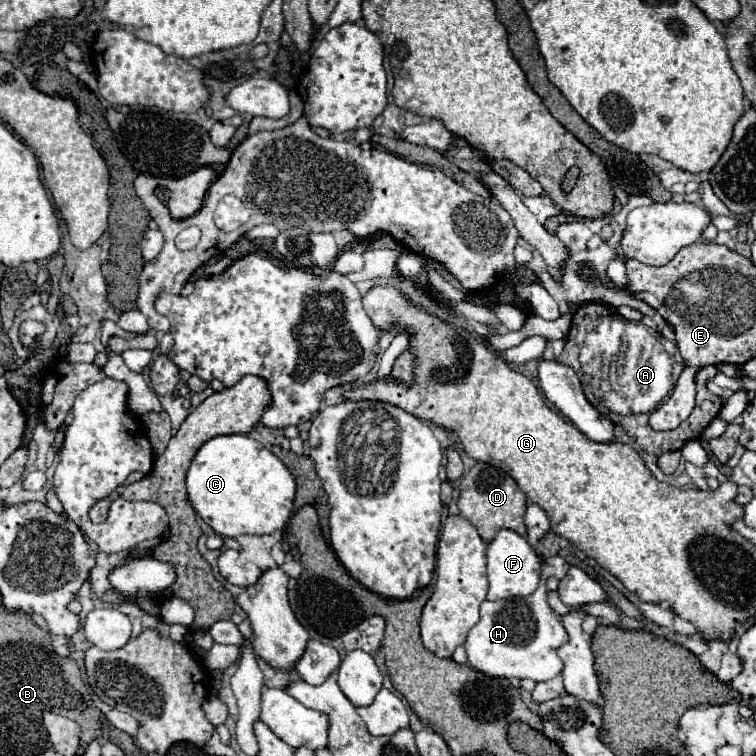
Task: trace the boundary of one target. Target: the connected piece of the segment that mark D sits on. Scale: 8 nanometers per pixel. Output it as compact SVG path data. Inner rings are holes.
M476 463L468 475L462 479L460 483L460 499L458 499L458 507L460 507L460 515L466 517L480 533L480 537L490 543L494 539L494 535L500 529L510 529L516 531L518 535L526 537L526 525L524 525L524 513L526 513L526 495L520 491L520 487L516 485L516 481L486 463Z

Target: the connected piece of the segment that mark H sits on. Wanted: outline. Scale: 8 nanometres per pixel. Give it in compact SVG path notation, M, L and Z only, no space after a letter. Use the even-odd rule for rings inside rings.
M546 581L528 597L512 597L502 601L484 601L480 621L470 629L466 653L470 667L490 677L518 677L532 681L548 681L562 671L556 649L568 641L558 615L546 603Z

